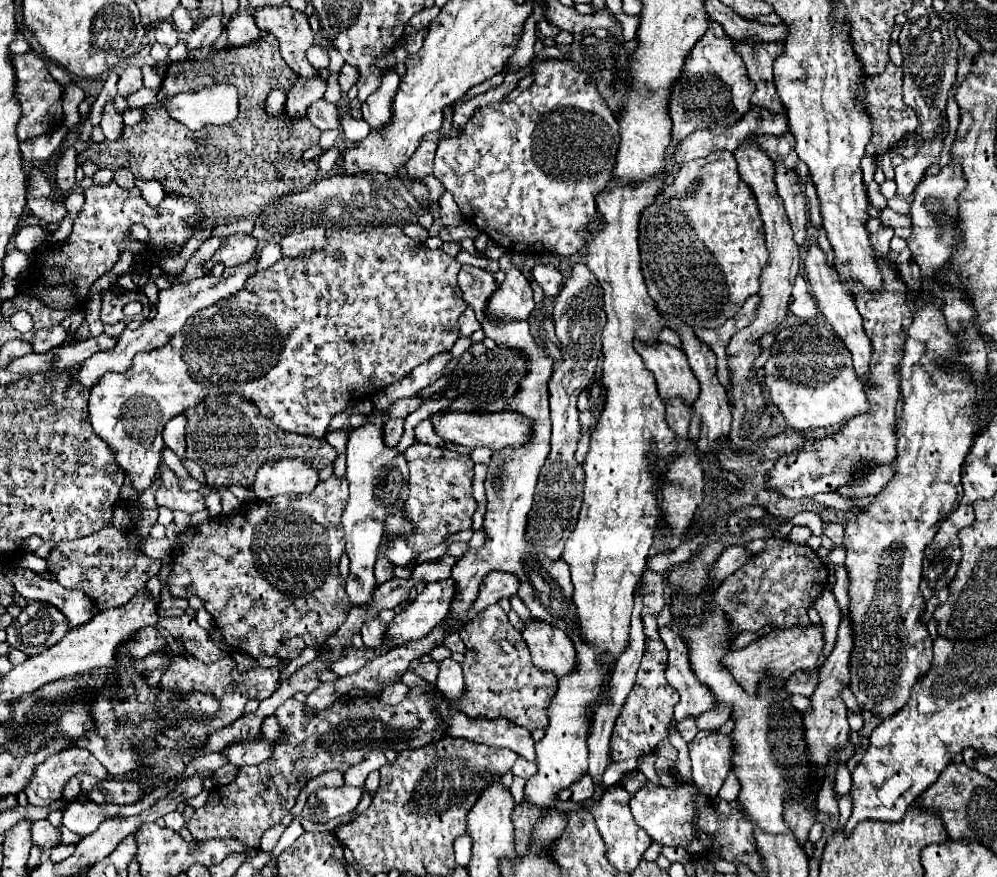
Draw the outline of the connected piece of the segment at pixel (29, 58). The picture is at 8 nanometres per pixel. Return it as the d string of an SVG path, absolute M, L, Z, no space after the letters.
M25 52L25 54L19 54L19 56L9 54L9 58L11 58L13 70L15 70L15 96L21 104L17 138L29 140L29 138L35 138L35 136L49 134L51 130L55 130L53 126L61 124L61 120L63 120L63 110L61 110L63 88L61 88L61 84L51 78L51 74L45 70L43 60L37 54L33 54L33 52Z

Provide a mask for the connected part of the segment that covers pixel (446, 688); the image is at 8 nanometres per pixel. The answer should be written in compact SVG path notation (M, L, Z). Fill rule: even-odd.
M445 658L439 662L439 676L437 676L437 690L449 698L449 700L457 700L457 696L461 696L461 692L465 692L465 682L463 682L463 672L461 666L451 660Z

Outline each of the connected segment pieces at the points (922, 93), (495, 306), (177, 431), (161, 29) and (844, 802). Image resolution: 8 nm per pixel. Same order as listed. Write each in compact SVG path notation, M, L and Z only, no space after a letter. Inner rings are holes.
M915 4L907 12L907 22L901 28L899 46L903 50L903 102L913 108L919 118L919 126L915 130L917 154L895 168L897 194L909 196L921 182L925 170L939 160L943 150L943 120L947 118L947 98L951 86L957 80L959 40L955 36L955 20L939 20L939 14L933 8Z
M509 252L501 256L499 266L505 272L505 282L489 300L489 316L493 316L493 320L527 320L533 310L529 280L513 266Z
M175 416L163 430L163 442L171 448L179 460L185 460L185 416Z
M163 20L161 24L155 24L155 40L167 48L173 48L179 42L179 34L171 22Z
M849 794L843 796L838 801L838 808L839 808L839 821L834 831L838 831L842 828L845 823L847 822L849 816L851 815L852 810L852 800Z

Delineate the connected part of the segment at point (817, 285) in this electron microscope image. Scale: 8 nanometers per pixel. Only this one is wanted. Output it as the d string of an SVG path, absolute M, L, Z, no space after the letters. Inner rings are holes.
M811 242L807 248L807 258L805 258L805 272L807 272L807 282L811 284L811 294L817 302L817 308L821 310L821 314L827 318L827 322L833 326L833 330L837 332L837 336L843 340L843 344L847 346L847 350L853 356L853 364L857 374L867 380L867 372L869 372L869 360L871 360L871 344L869 338L865 336L863 330L863 320L861 314L855 308L855 300L851 298L849 288L845 288L841 284L839 272L835 270L835 266L829 266L825 260L825 252L819 248L819 244Z

